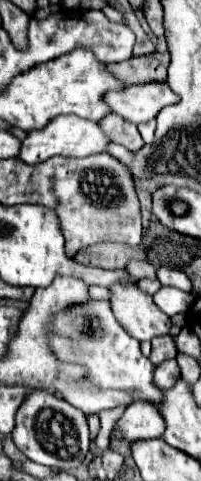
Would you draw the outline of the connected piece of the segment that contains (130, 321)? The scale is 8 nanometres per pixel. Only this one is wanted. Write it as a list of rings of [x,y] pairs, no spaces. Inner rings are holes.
[[[135,282],[131,284],[115,284],[111,290],[111,304],[115,318],[119,324],[139,342],[153,340],[157,336],[171,334],[171,320],[163,314],[155,304],[153,298],[147,296],[137,288]]]

